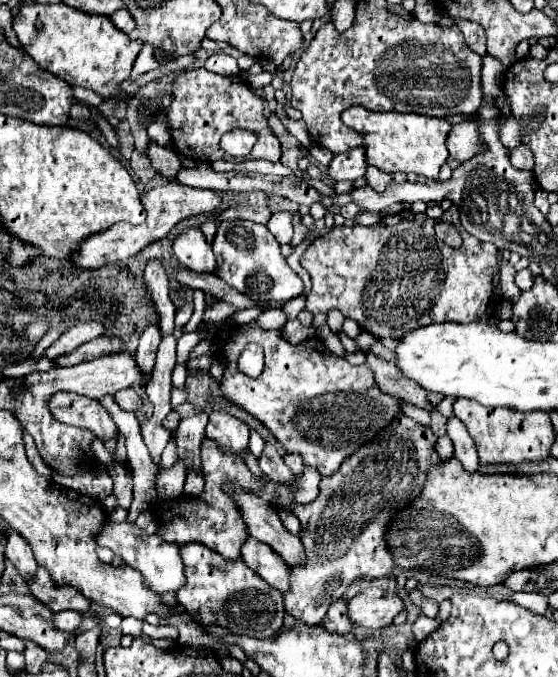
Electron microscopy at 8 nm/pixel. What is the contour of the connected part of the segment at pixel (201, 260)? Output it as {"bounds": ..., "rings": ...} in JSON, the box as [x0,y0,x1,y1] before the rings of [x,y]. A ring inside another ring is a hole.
{"bounds":[173,229,217,273],"rings":[[[189,229],[173,243],[177,259],[197,273],[217,273],[217,261],[199,229]]]}

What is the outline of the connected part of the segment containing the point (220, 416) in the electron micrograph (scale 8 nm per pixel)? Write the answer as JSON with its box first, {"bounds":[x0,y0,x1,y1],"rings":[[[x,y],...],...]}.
{"bounds":[207,411,249,453],"rings":[[[211,411],[209,413],[209,423],[207,423],[207,437],[215,439],[221,449],[233,451],[233,453],[243,453],[247,449],[249,441],[249,427],[241,419],[223,413],[223,411]]]}

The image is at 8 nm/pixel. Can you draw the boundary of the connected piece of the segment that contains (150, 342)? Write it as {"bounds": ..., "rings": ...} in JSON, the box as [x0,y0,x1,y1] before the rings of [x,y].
{"bounds":[135,323,161,371],"rings":[[[149,323],[145,327],[145,331],[141,333],[141,339],[139,339],[139,347],[137,347],[137,353],[135,353],[135,359],[137,359],[137,365],[143,369],[143,371],[151,371],[153,365],[155,365],[155,355],[157,355],[157,347],[161,343],[161,331],[159,331],[159,325],[155,323]]]}

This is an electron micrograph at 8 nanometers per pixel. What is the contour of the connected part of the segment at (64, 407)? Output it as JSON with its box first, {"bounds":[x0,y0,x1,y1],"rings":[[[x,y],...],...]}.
{"bounds":[49,393,119,441],"rings":[[[59,393],[59,395],[53,395],[53,399],[49,401],[49,407],[57,421],[89,429],[101,441],[115,439],[119,435],[119,429],[111,419],[109,411],[95,399],[73,395],[73,393]]]}

